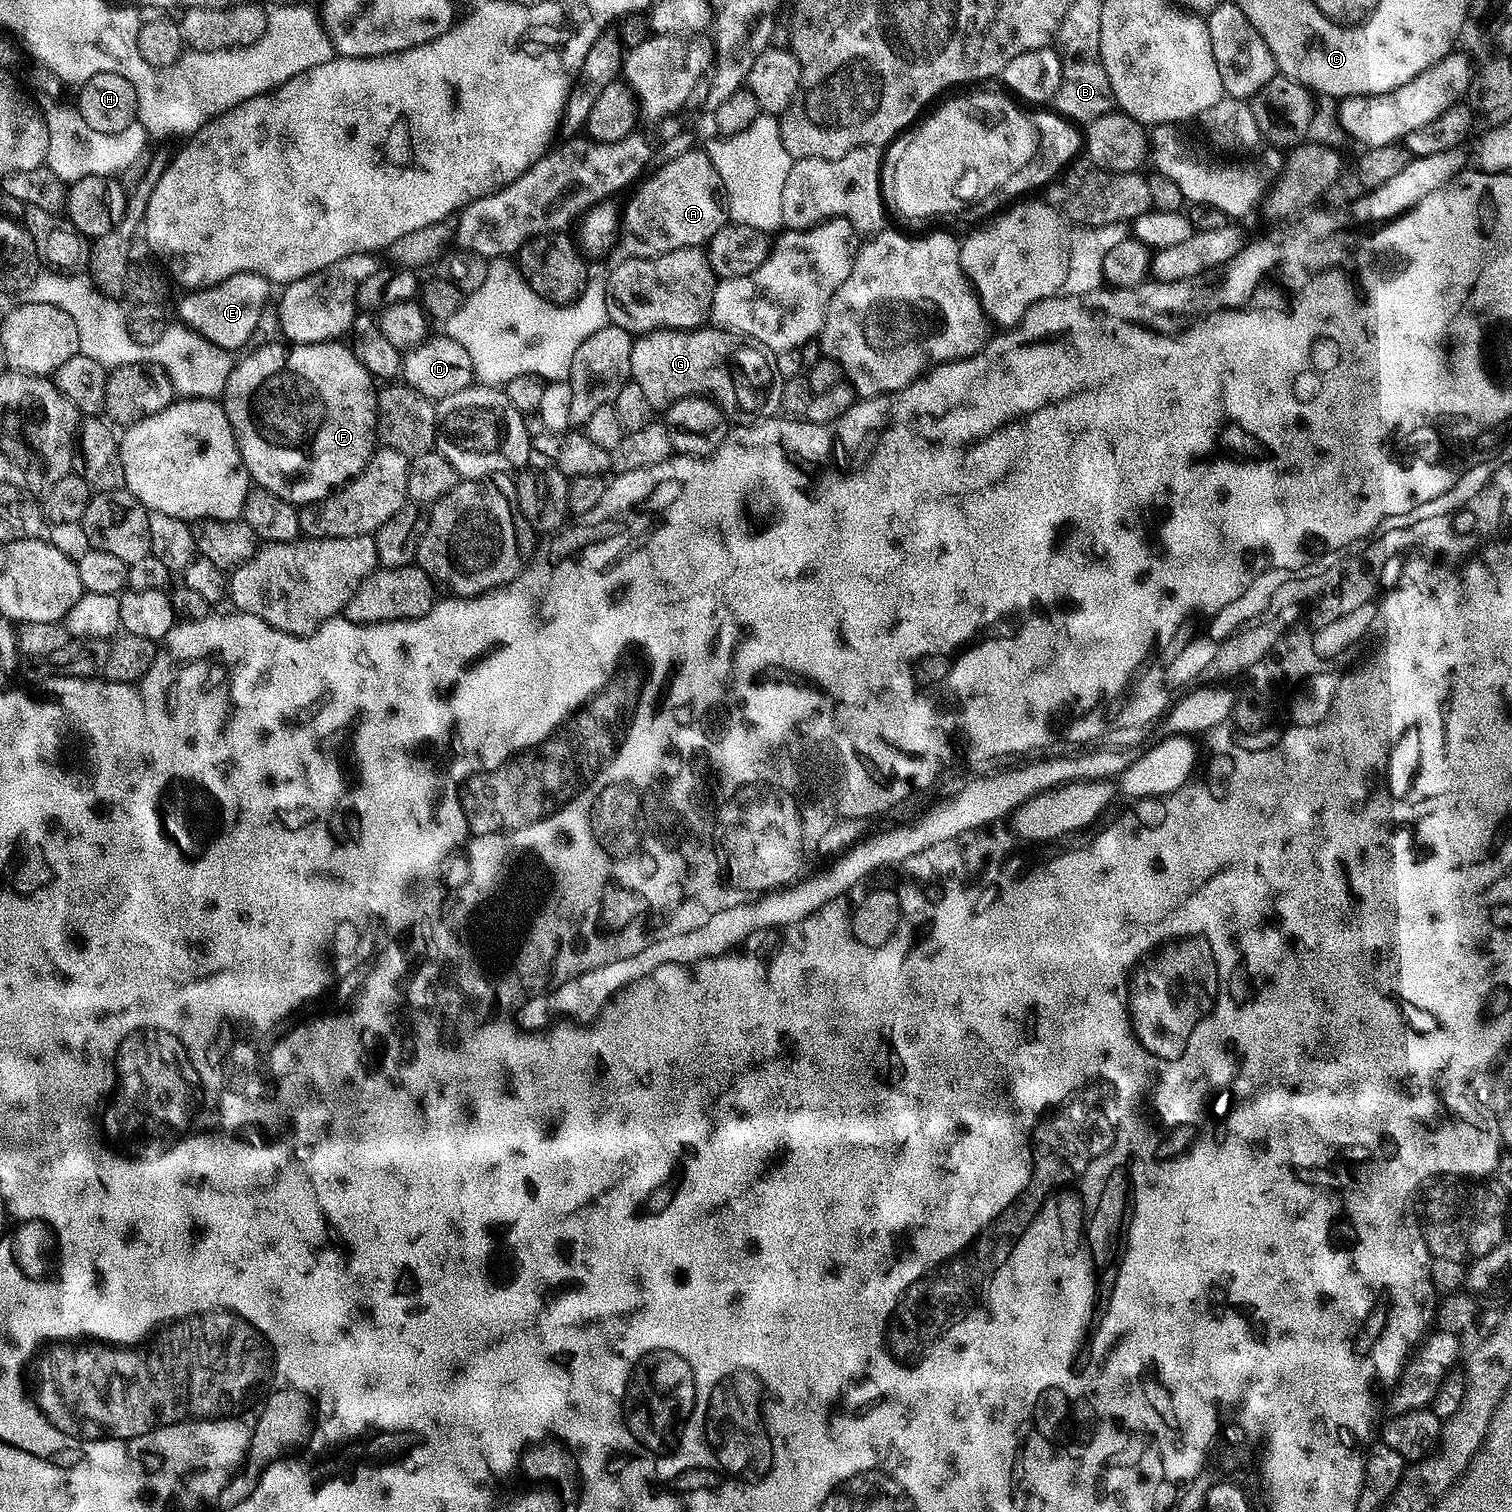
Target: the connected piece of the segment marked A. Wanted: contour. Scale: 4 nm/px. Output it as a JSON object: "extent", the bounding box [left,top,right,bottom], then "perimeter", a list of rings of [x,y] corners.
{"extent":[622,150,730,254],"perimeter":[[[693,150],[673,160],[665,160],[659,166],[661,168],[656,173],[653,171],[639,181],[638,187],[631,193],[633,196],[629,198],[628,205],[622,208],[623,227],[628,227],[629,234],[641,240],[648,247],[645,249],[652,254],[707,245],[708,240],[714,238],[714,234],[718,234],[718,230],[722,230],[722,226],[730,220],[724,187],[718,170],[714,170],[714,162],[710,162],[707,151]]]}

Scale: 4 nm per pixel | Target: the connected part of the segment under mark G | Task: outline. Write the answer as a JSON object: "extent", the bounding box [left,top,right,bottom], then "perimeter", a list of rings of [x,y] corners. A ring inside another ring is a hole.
{"extent":[630,326,784,418],"perimeter":[[[701,326],[691,330],[663,328],[661,332],[637,335],[630,350],[631,383],[642,386],[646,402],[653,410],[667,410],[674,402],[687,396],[702,396],[715,400],[729,417],[772,418],[780,412],[784,377],[778,372],[777,353],[771,352],[762,342],[724,332],[715,326]]]}

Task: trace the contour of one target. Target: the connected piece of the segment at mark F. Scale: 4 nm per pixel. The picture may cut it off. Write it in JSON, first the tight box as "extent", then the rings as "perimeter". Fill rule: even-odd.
{"extent":[222,342,378,506],"perimeter":[[[284,342],[279,343],[264,344],[261,348],[254,349],[249,356],[244,356],[241,360],[239,357],[233,363],[232,373],[222,393],[222,403],[226,410],[226,418],[230,418],[230,426],[236,435],[236,441],[249,477],[270,494],[278,494],[278,498],[286,498],[291,504],[297,506],[311,506],[336,489],[344,487],[348,481],[360,475],[372,461],[372,453],[378,448],[378,384],[347,343],[329,342],[326,344],[293,344],[291,346]]]}

